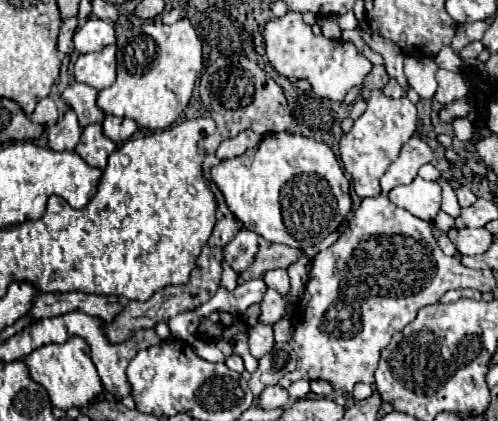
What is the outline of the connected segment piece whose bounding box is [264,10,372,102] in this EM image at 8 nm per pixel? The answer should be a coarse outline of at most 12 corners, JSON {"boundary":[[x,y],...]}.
{"boundary":[[302,14],[266,22],[278,74],[342,102],[372,68],[354,44],[314,36]]}

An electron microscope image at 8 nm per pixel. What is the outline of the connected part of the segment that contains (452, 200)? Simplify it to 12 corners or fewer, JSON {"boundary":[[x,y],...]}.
{"boundary":[[442,176],[441,210],[456,218],[461,207],[454,190]]}

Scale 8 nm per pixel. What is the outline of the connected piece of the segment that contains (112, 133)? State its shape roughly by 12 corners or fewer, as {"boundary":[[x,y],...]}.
{"boundary":[[106,116],[102,132],[112,142],[126,142],[138,130],[134,120]]}

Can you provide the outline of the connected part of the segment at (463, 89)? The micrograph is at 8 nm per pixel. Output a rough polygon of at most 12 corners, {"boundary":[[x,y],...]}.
{"boundary":[[438,70],[434,100],[450,104],[470,94],[460,72]]}

